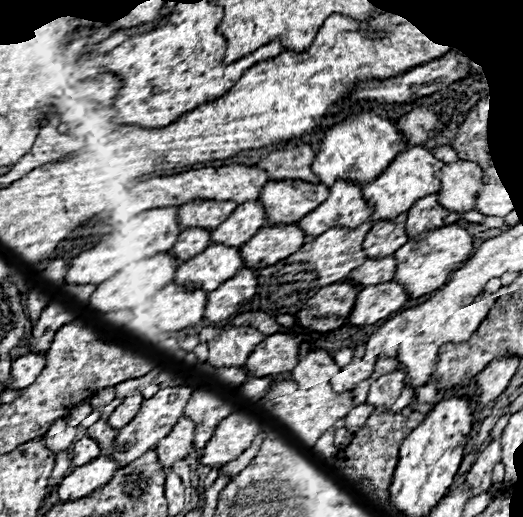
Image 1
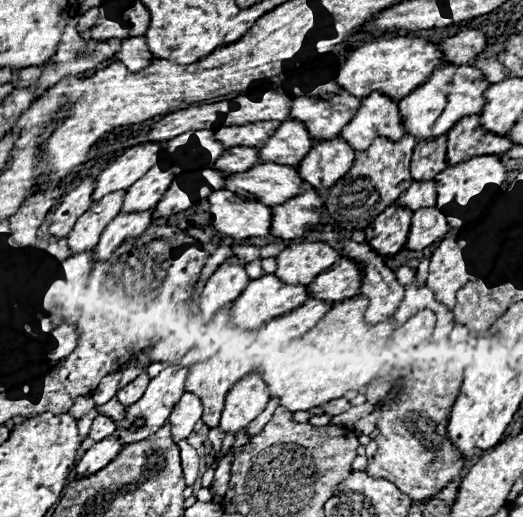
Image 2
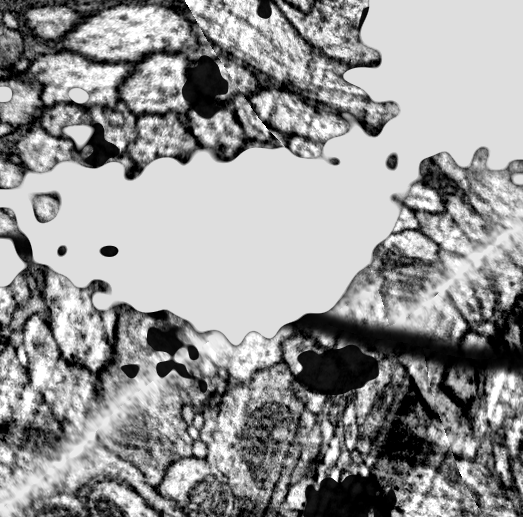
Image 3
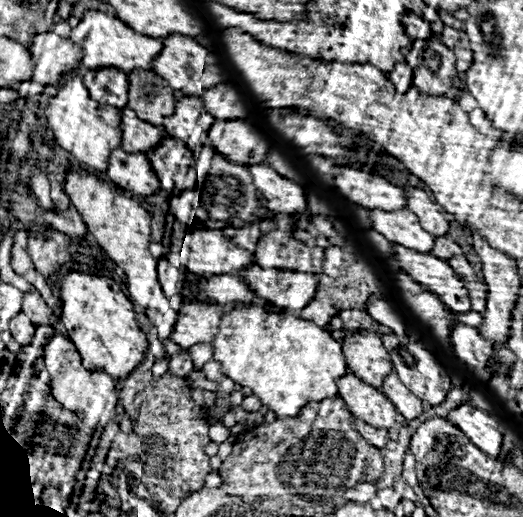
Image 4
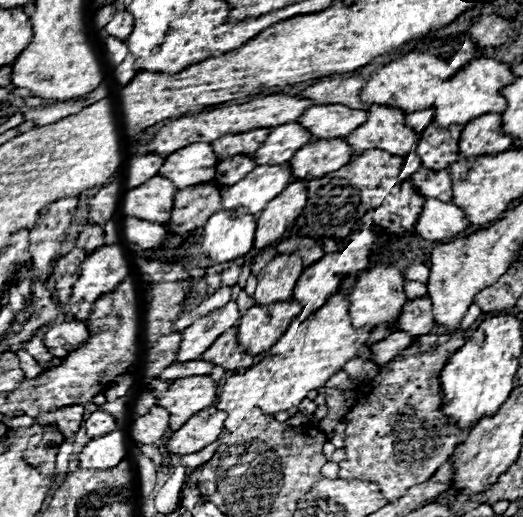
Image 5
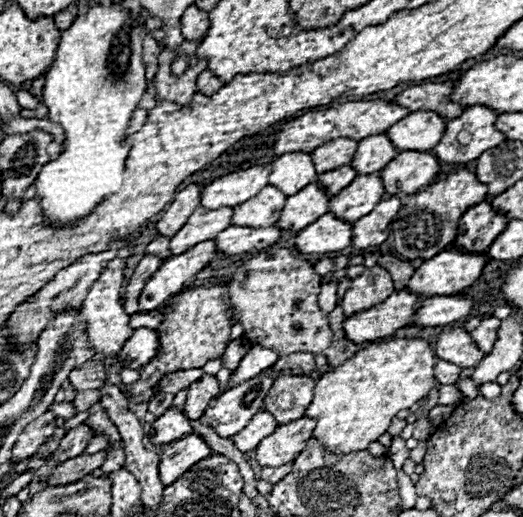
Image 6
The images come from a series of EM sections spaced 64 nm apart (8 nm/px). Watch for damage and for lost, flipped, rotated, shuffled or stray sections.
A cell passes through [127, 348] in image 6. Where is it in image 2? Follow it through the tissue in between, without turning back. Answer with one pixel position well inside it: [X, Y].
[64, 340]

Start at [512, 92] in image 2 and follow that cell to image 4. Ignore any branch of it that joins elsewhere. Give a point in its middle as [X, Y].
[51, 57]

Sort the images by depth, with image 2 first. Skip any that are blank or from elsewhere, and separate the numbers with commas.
2, 1, 5, 3, 4, 6

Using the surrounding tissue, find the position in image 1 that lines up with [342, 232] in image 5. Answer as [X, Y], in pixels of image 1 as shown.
[298, 310]

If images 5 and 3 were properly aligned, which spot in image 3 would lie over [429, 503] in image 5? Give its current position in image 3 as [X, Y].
[116, 486]

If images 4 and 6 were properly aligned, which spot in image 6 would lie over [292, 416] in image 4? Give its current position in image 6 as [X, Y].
[354, 449]

